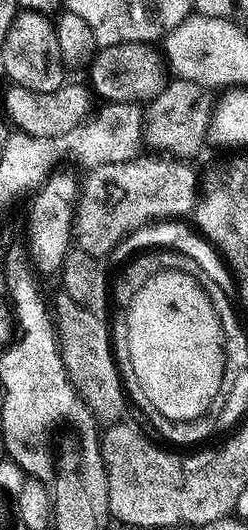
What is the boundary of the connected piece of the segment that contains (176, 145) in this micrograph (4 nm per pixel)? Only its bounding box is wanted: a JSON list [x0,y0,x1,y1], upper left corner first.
[142,79,210,159]

